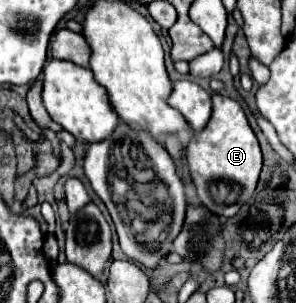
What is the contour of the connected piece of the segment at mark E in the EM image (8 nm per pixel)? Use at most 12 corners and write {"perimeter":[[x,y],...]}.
{"perimeter":[[213,94],[185,158],[199,202],[233,218],[263,156],[241,104]]}

